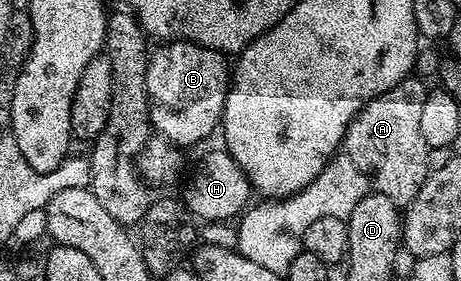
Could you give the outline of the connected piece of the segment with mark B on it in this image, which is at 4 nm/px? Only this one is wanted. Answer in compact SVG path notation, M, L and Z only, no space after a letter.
M171 40L157 47L149 54L146 69L150 127L159 138L187 149L221 126L230 86L230 63L224 60L223 52L188 40Z

